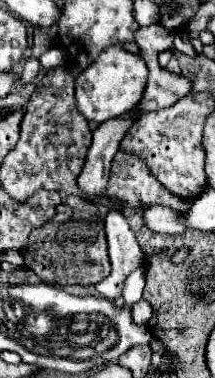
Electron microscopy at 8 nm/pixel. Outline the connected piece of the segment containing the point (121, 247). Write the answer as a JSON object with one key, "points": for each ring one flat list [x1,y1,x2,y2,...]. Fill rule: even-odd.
{"points":[[108,212,106,216,106,236,108,236,108,252,110,252,110,264,112,272,108,278,96,284,96,290,108,298,114,300,122,296,124,280,130,272,134,272,142,264,142,250,138,246,138,240,134,238,134,232,130,230,126,218,120,212]]}

